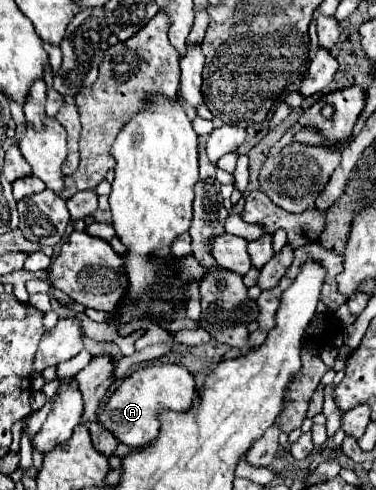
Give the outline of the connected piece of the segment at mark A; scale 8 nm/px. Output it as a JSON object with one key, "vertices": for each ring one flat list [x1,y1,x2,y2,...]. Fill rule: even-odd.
{"vertices":[[151,363,145,367,139,367,129,377,125,377,119,387,109,397,107,405,97,411,97,421,103,429,113,433,117,441,129,445,129,447,143,447,151,439,157,437,159,431,159,409,175,409,175,411,187,411,197,397,195,379,193,375,183,367,175,363]]}

